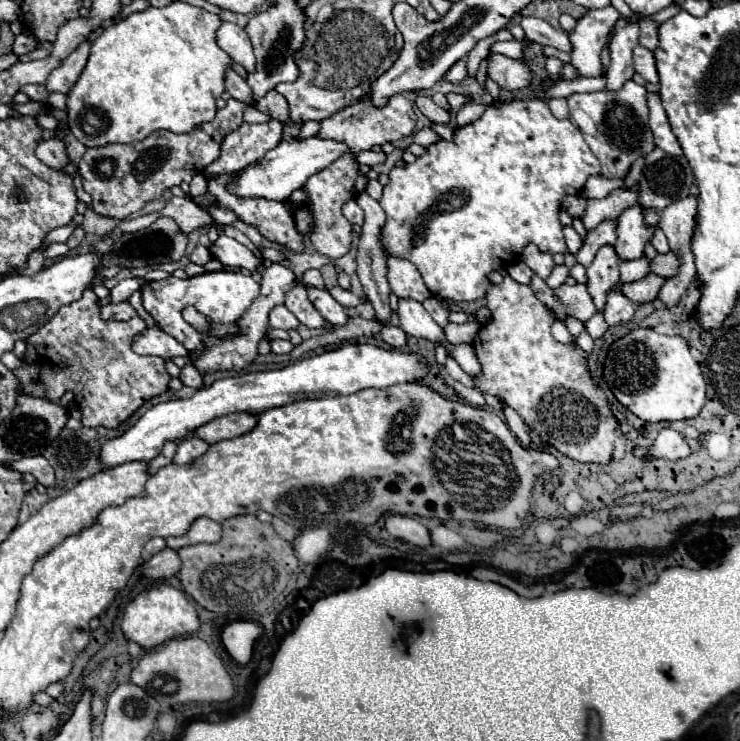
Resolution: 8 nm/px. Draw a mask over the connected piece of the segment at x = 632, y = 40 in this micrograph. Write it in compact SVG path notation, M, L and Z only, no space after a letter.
M618 20L614 26L614 38L610 42L610 66L606 70L606 88L608 92L620 90L624 82L634 76L632 50L638 44L638 26L628 20Z

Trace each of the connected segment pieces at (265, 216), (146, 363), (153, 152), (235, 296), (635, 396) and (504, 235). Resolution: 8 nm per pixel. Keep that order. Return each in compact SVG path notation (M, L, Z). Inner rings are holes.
M214 176L208 178L208 192L216 192L216 198L220 200L220 208L234 210L242 222L252 224L260 230L262 236L268 240L274 240L290 250L300 252L302 236L296 230L294 220L290 218L290 212L282 202L274 200L236 200L226 188L224 180L232 180L232 176Z
M92 288L84 292L84 296L68 306L62 306L56 316L46 322L40 332L32 334L26 344L28 350L24 354L22 366L12 370L12 374L18 378L18 390L20 394L28 396L38 396L46 398L50 402L58 402L64 392L74 392L74 402L82 412L82 424L88 428L118 428L122 422L126 422L146 400L162 394L168 390L170 374L164 368L162 358L154 356L138 356L132 352L130 344L132 338L146 328L146 322L140 316L130 318L128 322L106 322L100 316L100 306L98 306L98 296L94 294Z
M230 98L226 106L218 110L212 122L202 124L188 134L160 130L134 144L106 144L88 148L80 162L80 174L84 178L84 190L92 196L94 212L112 218L126 218L132 212L138 212L146 202L160 198L164 190L182 182L190 182L198 172L204 172L204 168L220 156L220 144L224 136L234 132L244 122L244 108L246 104ZM102 164L110 164L112 170L106 174Z
M220 270L220 272L204 272L202 276L192 276L184 280L176 276L168 276L158 282L148 282L142 288L142 302L144 302L144 308L160 324L160 328L172 334L176 340L180 340L180 344L184 344L192 352L192 350L204 348L206 334L198 332L192 324L188 324L182 318L182 310L186 306L194 306L218 330L226 330L226 328L232 328L242 318L242 314L250 308L250 304L256 300L258 294L260 294L260 284L252 276L244 276L242 272Z
M638 328L616 340L604 362L604 380L618 402L646 422L696 418L706 402L706 382L682 336L662 336L650 328Z
M514 100L514 102L502 104L502 108L486 108L486 112L474 124L456 130L454 136L456 136L454 142L442 140L438 144L432 144L426 154L416 158L414 164L408 164L402 170L398 166L392 168L390 184L384 186L384 194L380 198L380 206L386 212L386 224L382 226L380 242L382 242L382 248L384 248L386 254L410 260L420 270L420 274L424 278L424 284L432 294L438 294L438 296L442 296L444 300L450 300L450 302L472 302L472 300L484 298L488 288L492 286L492 282L488 280L488 274L494 272L494 270L500 270L508 262L514 262L528 244L536 244L542 252L550 252L550 254L556 254L556 252L564 254L566 252L566 242L564 242L564 236L562 236L562 224L558 220L560 202L568 194L580 194L586 180L588 180L588 176L600 174L600 162L592 154L588 144L584 142L582 132L578 130L578 126L568 118L566 120L554 118L544 100Z

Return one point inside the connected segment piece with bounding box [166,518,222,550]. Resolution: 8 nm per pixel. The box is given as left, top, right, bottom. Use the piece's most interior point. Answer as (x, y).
(203, 530)

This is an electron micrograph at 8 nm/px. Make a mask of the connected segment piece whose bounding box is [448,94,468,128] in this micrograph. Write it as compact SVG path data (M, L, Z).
M448 94L448 102L450 102L450 116L452 116L452 120L450 120L450 128L454 128L456 126L456 112L464 106L464 104L468 104L468 98L464 98L464 96L460 96L460 94Z

